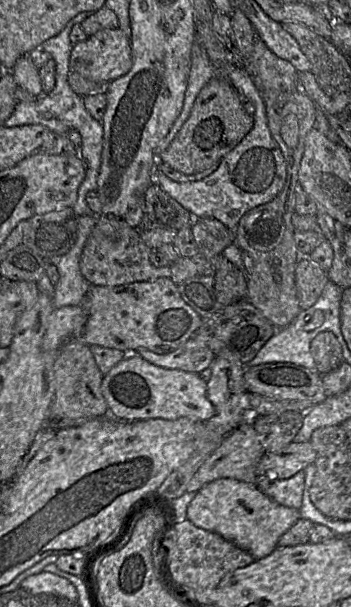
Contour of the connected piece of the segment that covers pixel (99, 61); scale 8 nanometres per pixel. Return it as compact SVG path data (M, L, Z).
M104 29L74 44L70 69L88 80L110 83L133 65L130 40L121 29Z

